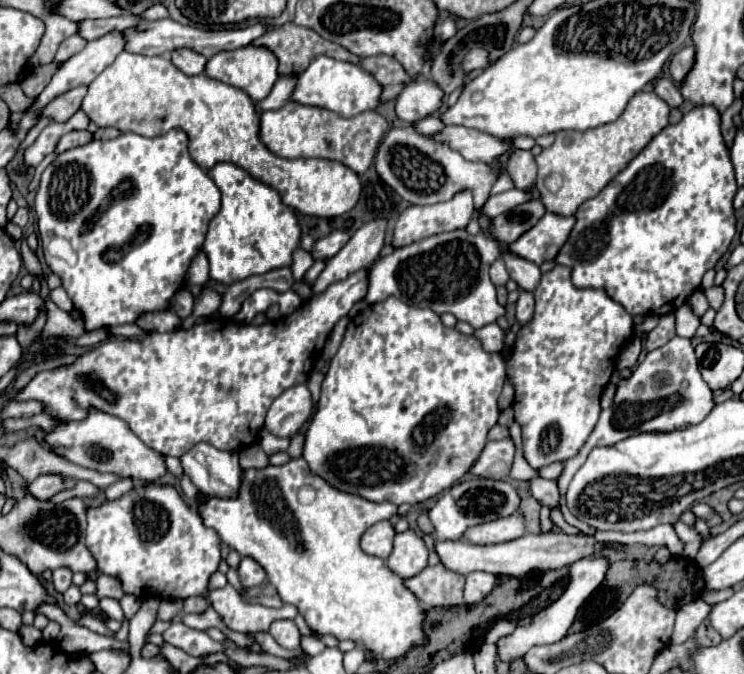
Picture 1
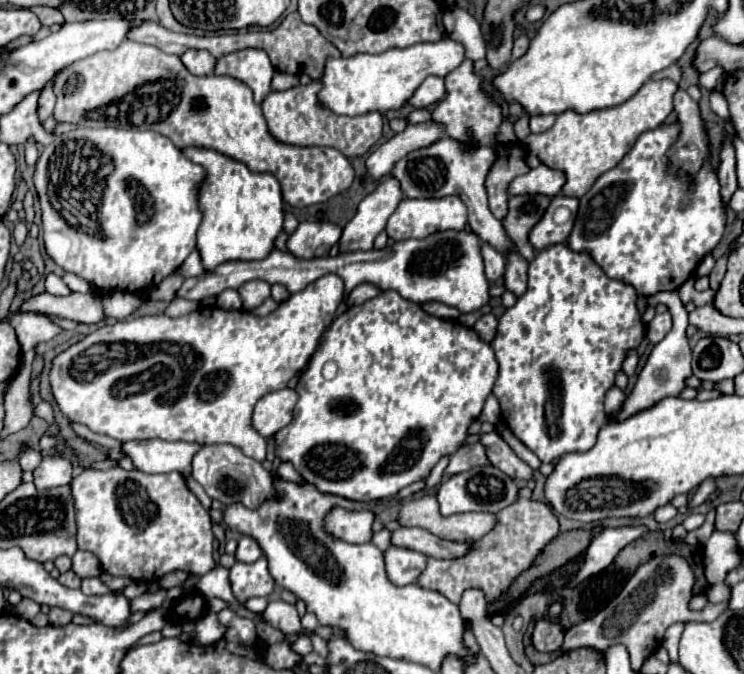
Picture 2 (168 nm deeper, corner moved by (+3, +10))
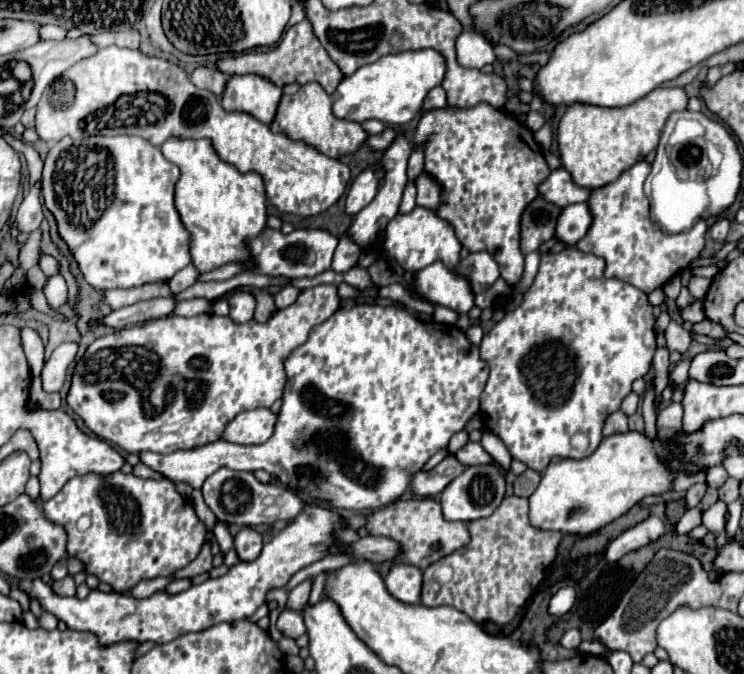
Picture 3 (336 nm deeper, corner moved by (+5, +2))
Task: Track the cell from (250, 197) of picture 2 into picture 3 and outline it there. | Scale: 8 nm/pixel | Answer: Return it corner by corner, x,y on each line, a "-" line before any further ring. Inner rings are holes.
168,139
162,147
168,161
176,163
182,171
176,185
176,205
184,227
190,231
192,265
198,273
212,271
226,263
248,261
248,241
260,235
266,227
266,189
262,177
256,173
238,173
230,163
218,159
208,139

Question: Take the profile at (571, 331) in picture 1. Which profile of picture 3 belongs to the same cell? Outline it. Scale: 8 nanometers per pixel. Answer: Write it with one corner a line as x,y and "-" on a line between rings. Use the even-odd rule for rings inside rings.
574,247
570,249
562,249
558,253
544,253
542,261
540,261
540,269
538,275
534,277
534,283
530,285
530,289
524,293
522,303
504,315
502,321
498,321
490,333
484,335
484,341
480,345
480,355
482,359
488,361
490,365
490,379
480,395
480,413
482,417
486,415
486,427
498,435
504,445
508,447
508,451
512,453
514,459
526,463
530,469
534,471
544,471
550,463
550,459
554,457
570,457
570,459
584,459
588,455
592,455
596,451
596,445
600,445
602,441
602,425
604,419
612,413
620,409
622,399
632,391
632,381
638,377
644,377
652,365
652,353
656,351
656,337
654,337
654,315
652,315
652,307
648,305
648,297
644,293
640,293
640,289
636,289
634,285
620,281
620,279
606,279
604,277
604,261
592,253
584,253
578,251
-
576,433
584,433
590,439
590,445
586,451
578,451
570,445
572,435

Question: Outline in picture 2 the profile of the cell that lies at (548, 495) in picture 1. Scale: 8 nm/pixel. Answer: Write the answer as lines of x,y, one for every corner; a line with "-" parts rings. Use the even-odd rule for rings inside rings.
496,431
480,435
480,443
486,447
488,461
494,467
498,467
500,471
504,471
508,477
524,479
524,481
532,479
532,469
514,455
514,451
508,447
508,443

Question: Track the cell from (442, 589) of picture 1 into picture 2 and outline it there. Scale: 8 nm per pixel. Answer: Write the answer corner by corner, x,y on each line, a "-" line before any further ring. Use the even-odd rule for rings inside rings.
522,487
518,491
518,501
496,513
496,525
486,537
472,541
468,553
456,559
428,559
426,569
418,577
418,585
424,589
432,589
448,597
452,603
460,603
462,593
466,589
482,589
488,605
506,599
506,591
514,583
514,579
530,569
534,557
560,533
558,517
546,503
534,501
532,491

